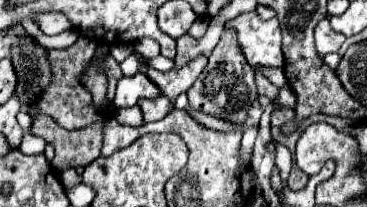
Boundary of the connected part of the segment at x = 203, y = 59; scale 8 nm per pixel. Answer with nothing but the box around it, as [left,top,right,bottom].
[140,55,208,101]

